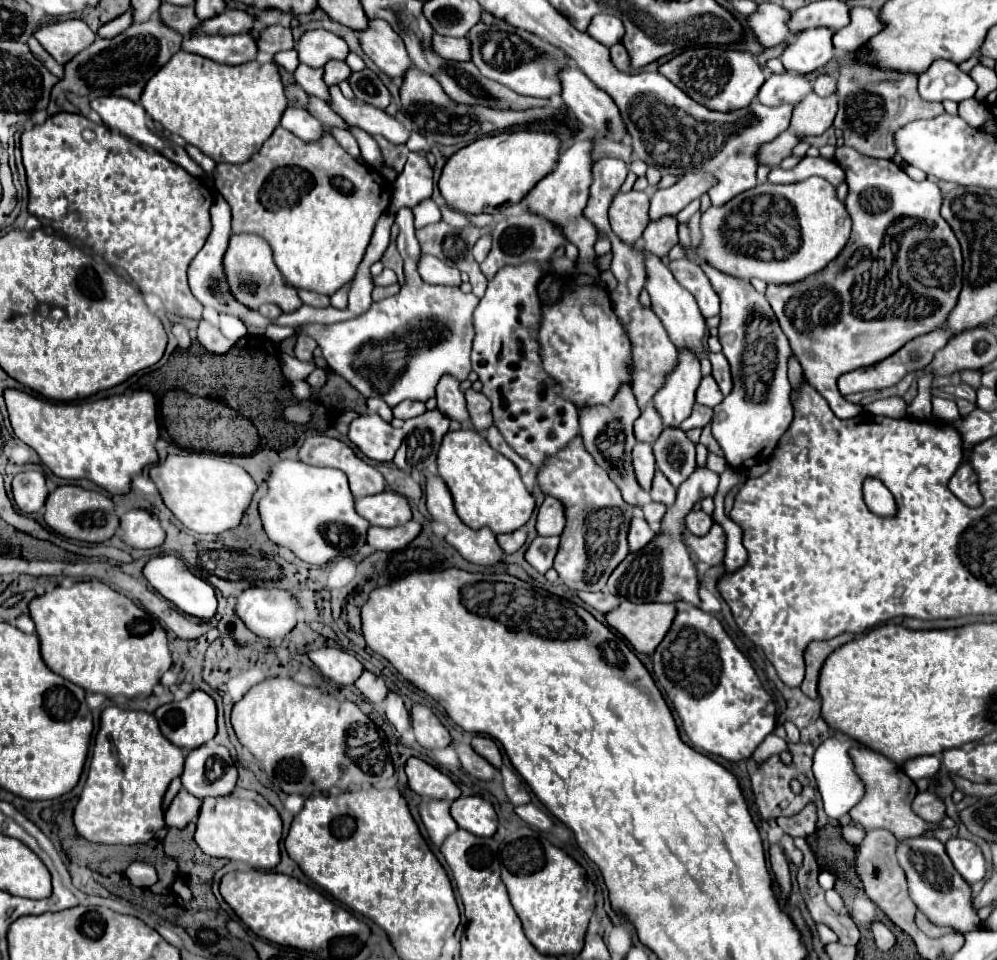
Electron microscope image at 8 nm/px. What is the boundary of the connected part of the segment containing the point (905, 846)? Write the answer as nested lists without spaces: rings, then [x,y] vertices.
[[[924,836],[906,838],[906,840],[900,840],[896,854],[908,878],[910,898],[914,900],[918,910],[922,910],[928,916],[932,924],[952,928],[960,934],[966,934],[980,926],[980,918],[972,908],[972,888],[958,874],[958,870],[954,870],[954,864],[950,862],[946,848],[940,840],[924,838]]]

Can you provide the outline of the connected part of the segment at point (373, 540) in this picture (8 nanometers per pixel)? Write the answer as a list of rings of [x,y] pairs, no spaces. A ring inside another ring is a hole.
[[[410,520],[408,524],[396,526],[396,528],[372,526],[368,530],[368,544],[374,546],[376,550],[386,550],[386,552],[402,550],[402,546],[408,546],[420,534],[420,530],[422,526],[416,520]]]

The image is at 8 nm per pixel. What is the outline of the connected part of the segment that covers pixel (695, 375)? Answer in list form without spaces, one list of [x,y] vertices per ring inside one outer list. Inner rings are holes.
[[[678,350],[678,366],[674,366],[670,378],[666,378],[666,386],[652,398],[652,404],[666,426],[680,426],[690,414],[700,378],[698,356],[690,354],[690,350]]]

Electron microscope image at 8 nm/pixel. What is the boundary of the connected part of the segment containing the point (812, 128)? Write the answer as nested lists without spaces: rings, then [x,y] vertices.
[[[810,92],[794,108],[794,114],[790,120],[790,130],[794,130],[798,140],[804,140],[808,136],[820,136],[832,126],[836,110],[838,110],[836,94],[832,94],[828,98],[820,98],[814,92]]]

